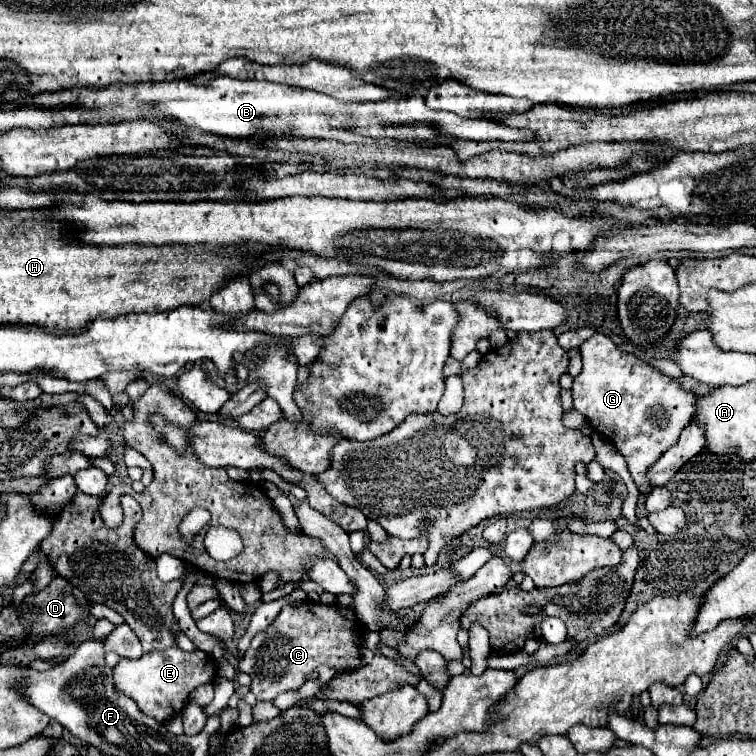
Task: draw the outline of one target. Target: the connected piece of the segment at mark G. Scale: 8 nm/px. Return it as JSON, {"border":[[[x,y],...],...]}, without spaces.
{"border":[[[593,334],[579,350],[583,356],[583,370],[575,376],[571,386],[575,408],[605,440],[613,442],[623,454],[635,484],[647,494],[649,482],[645,472],[661,452],[677,442],[681,430],[689,424],[695,412],[695,394],[683,390],[673,378],[661,374],[635,354],[619,350],[611,338],[603,334]]]}

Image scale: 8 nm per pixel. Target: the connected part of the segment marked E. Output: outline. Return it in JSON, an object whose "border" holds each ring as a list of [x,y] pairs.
{"border":[[[171,646],[167,650],[147,652],[137,660],[123,658],[113,668],[113,676],[115,676],[117,688],[133,696],[141,712],[145,712],[147,716],[153,716],[155,720],[165,722],[167,718],[171,718],[173,714],[181,712],[187,706],[187,696],[193,688],[201,684],[209,684],[215,678],[215,662],[203,650],[185,652],[177,646]]]}

